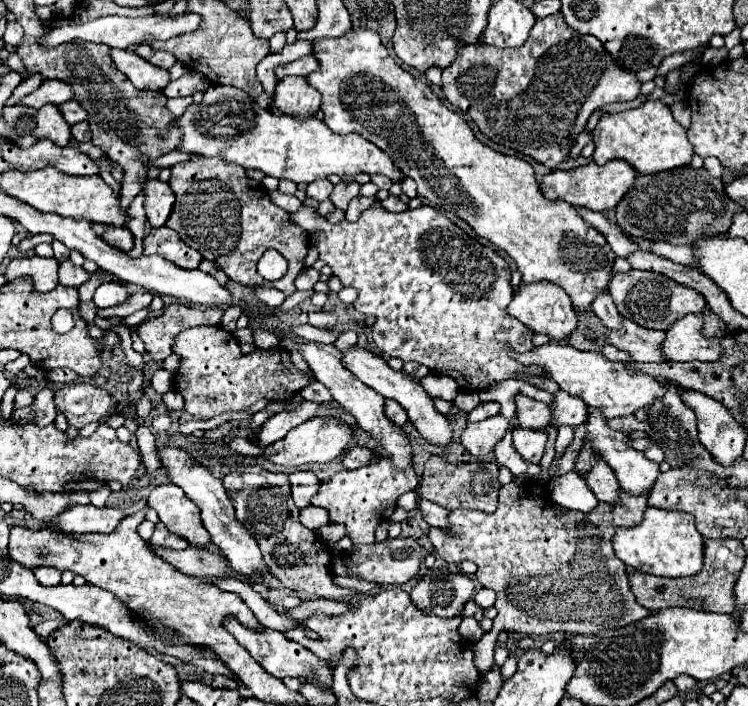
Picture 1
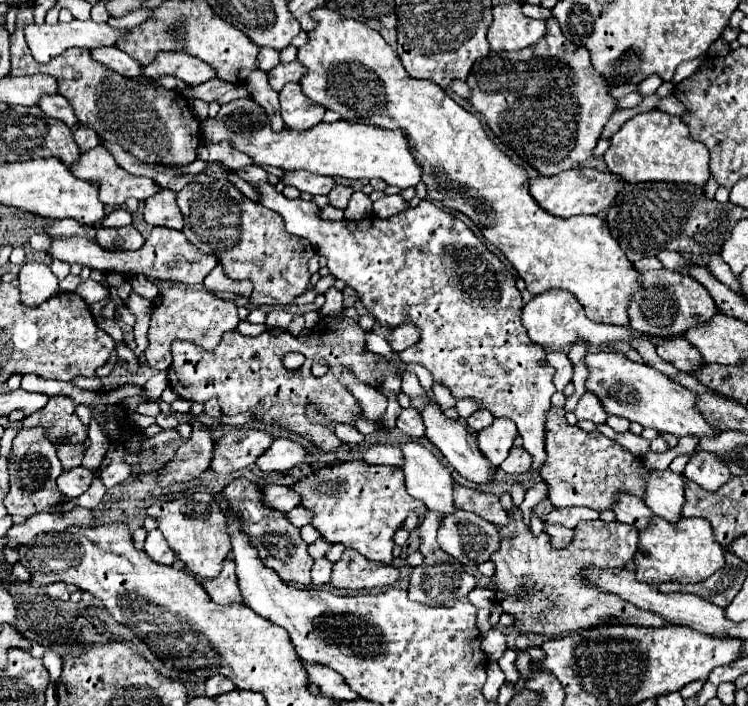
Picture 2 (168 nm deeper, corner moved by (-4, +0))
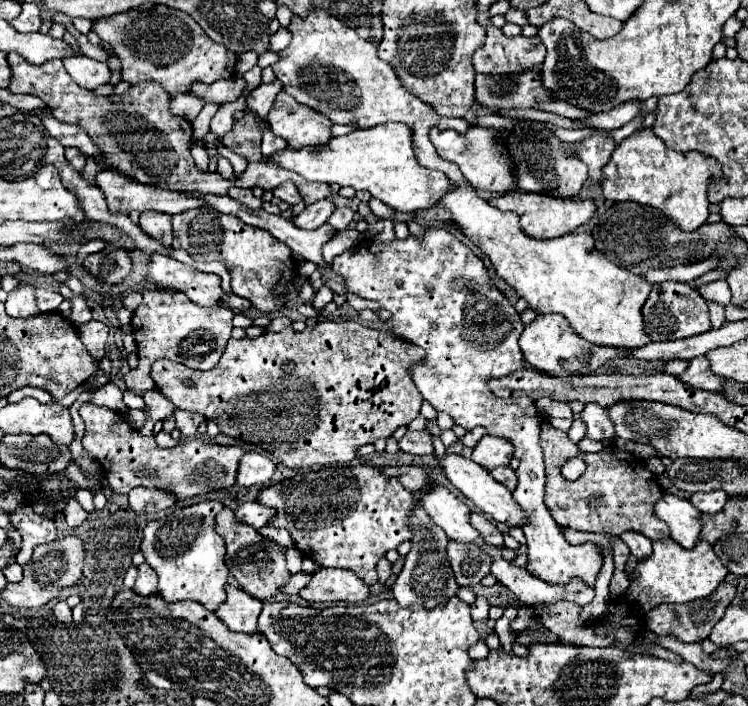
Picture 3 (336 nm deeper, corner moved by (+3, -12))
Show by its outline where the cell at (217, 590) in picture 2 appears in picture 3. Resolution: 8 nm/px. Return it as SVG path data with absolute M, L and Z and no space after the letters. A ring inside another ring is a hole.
M226 586L226 594L228 594L226 602L216 612L218 618L232 630L246 634L260 634L258 616L264 604L232 586Z

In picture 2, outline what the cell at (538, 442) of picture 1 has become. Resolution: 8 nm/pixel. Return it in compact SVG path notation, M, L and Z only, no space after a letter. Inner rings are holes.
M513 446L509 450L509 456L501 462L499 468L503 468L507 474L521 474L531 470L531 464L533 464L533 456L529 456L529 452L523 446L519 448Z

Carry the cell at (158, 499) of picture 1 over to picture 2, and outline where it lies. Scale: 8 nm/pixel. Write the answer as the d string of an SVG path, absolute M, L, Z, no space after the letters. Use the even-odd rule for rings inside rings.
M195 492L191 496L161 500L157 498L149 508L149 516L159 518L159 530L163 532L169 546L177 552L179 560L187 566L189 572L201 578L213 578L221 570L221 562L231 550L229 534L225 532L225 520L221 520L221 510L217 502L207 492Z

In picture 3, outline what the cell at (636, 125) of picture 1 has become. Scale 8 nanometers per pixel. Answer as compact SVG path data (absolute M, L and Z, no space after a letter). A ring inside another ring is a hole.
M650 128L636 130L632 136L622 140L602 172L604 180L600 186L606 200L630 200L642 206L652 206L684 232L694 232L698 226L706 224L710 216L708 188L722 180L722 170L714 158L706 158L700 152L674 152L666 148Z

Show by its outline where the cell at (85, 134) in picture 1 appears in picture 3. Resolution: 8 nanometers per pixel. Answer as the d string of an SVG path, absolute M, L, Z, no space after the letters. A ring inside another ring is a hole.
M66 148L66 160L68 160L78 172L82 172L82 168L84 168L84 164L86 164L86 156L82 156L82 152L78 152L78 150L74 150L74 148Z

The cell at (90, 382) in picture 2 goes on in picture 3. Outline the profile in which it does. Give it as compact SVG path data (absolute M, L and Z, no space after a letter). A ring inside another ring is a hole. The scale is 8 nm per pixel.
M90 402L80 406L80 418L86 424L82 438L88 454L100 462L110 488L116 494L128 494L136 486L164 490L176 500L186 500L212 490L228 488L236 482L238 460L244 454L240 446L220 446L204 438L186 438L174 448L160 448L154 436L142 436L134 430L120 412ZM118 424L118 426L116 426Z

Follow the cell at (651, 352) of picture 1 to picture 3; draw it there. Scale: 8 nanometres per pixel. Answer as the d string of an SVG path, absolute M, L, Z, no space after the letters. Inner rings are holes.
M698 356L690 360L688 370L678 376L684 384L690 384L692 388L698 390L710 390L710 392L722 392L724 380L722 376L714 376L714 372L710 374L710 362L706 362L706 356Z

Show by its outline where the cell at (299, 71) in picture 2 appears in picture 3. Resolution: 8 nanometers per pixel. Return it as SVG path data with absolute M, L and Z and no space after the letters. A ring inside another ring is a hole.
M270 82L270 84L260 84L258 88L250 90L248 96L246 96L246 108L256 112L260 118L266 118L266 114L270 112L272 108L272 102L274 102L274 96L282 90L282 86L276 82Z

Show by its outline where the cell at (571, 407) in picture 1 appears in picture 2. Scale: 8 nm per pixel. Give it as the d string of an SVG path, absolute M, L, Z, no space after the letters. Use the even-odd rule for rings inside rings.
M585 392L575 408L575 416L577 420L591 420L593 424L603 424L607 418L607 412L603 410L597 396L593 396L591 392Z

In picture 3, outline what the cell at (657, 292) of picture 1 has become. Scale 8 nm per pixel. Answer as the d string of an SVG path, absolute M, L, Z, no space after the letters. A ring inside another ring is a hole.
M662 282L656 284L654 290L650 292L644 308L644 324L646 324L646 334L654 342L664 342L664 340L678 340L678 338L690 338L700 332L708 332L710 318L708 318L708 304L706 300L690 286L682 282Z

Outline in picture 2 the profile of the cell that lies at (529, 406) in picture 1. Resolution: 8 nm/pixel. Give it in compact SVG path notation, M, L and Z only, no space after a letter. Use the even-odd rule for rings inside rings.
M549 408L545 422L547 460L541 466L541 478L549 484L549 500L553 506L587 506L593 510L611 508L617 492L629 492L641 498L641 476L645 466L641 458L609 440L599 430L587 434L579 426L569 426L563 408Z

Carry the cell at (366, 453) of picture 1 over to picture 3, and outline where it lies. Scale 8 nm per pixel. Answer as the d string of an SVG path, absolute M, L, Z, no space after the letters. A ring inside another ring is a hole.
M390 466L390 468L382 468L382 472L386 476L398 478L410 492L420 488L426 490L430 486L430 476L418 466Z

